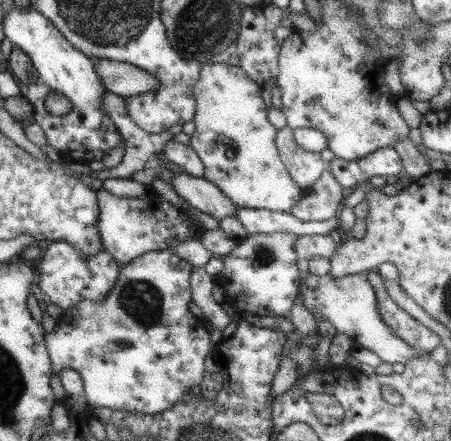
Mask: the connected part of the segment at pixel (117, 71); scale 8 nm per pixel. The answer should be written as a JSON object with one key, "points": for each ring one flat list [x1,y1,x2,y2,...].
{"points":[[92,58,92,61,105,91,117,96,134,97,138,94,157,92,161,86,157,78,132,64,102,58]]}

